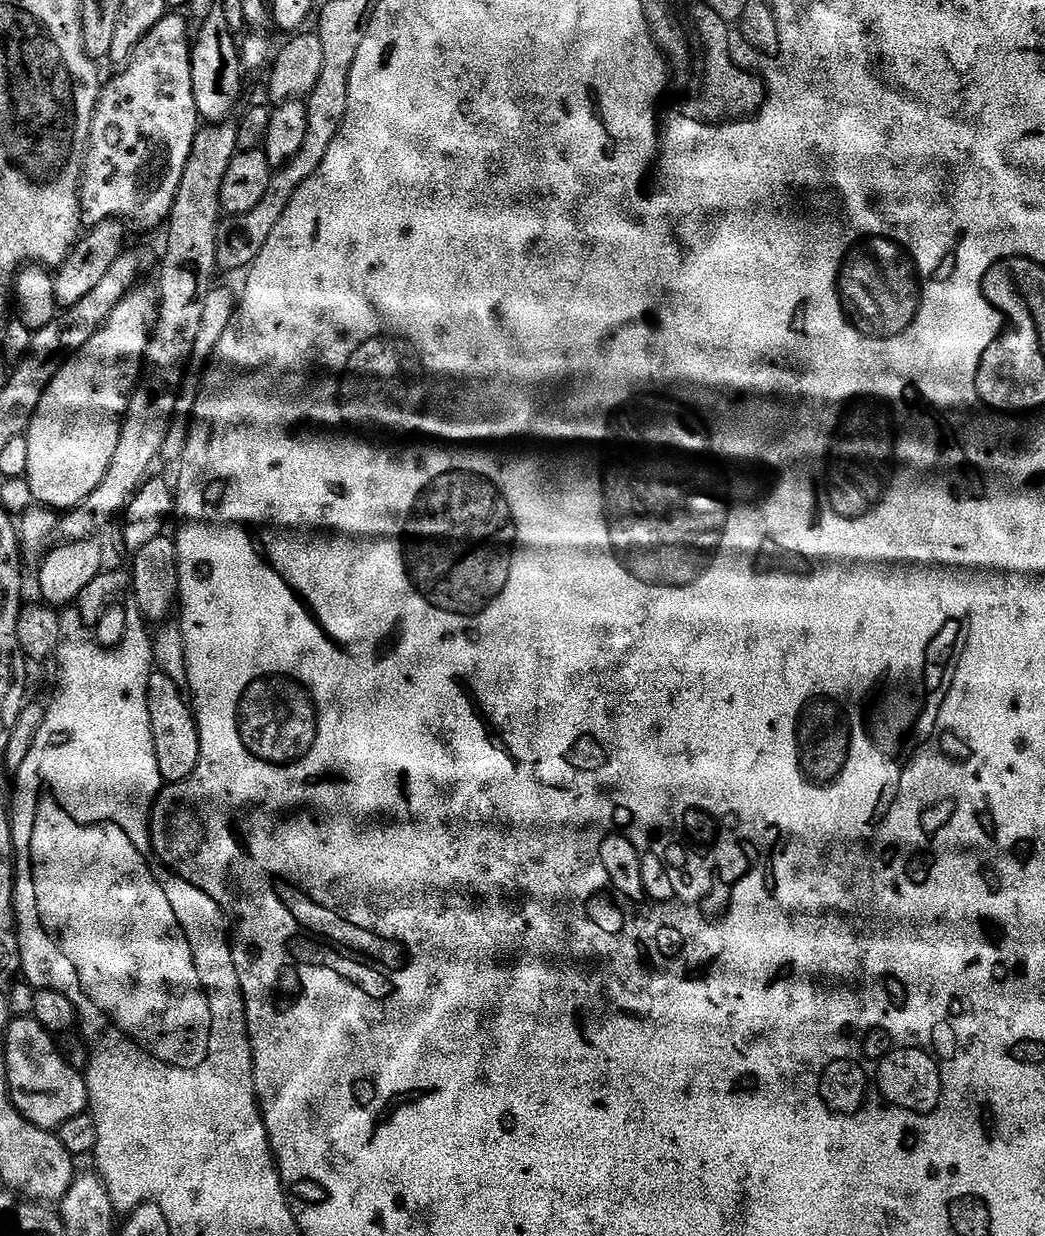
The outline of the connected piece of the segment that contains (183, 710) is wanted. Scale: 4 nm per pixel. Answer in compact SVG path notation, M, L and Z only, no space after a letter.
M156 670L148 676L146 703L148 725L153 731L154 753L157 754L161 781L184 780L194 770L200 757L200 735L196 729L196 718L189 701L181 685L175 684L166 674Z

